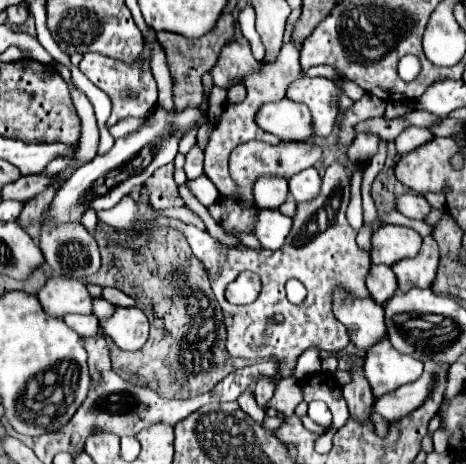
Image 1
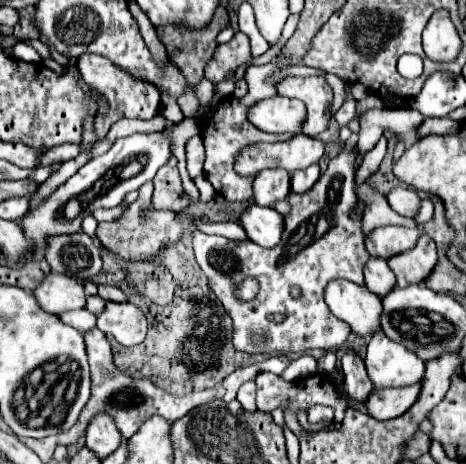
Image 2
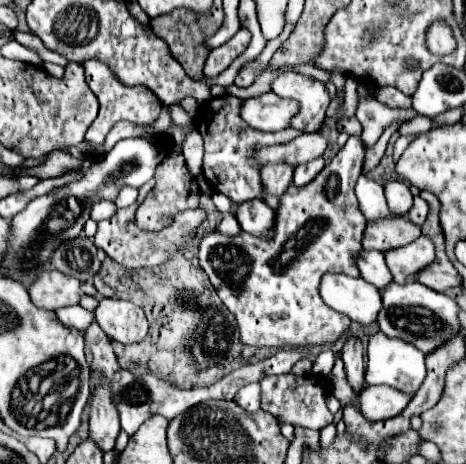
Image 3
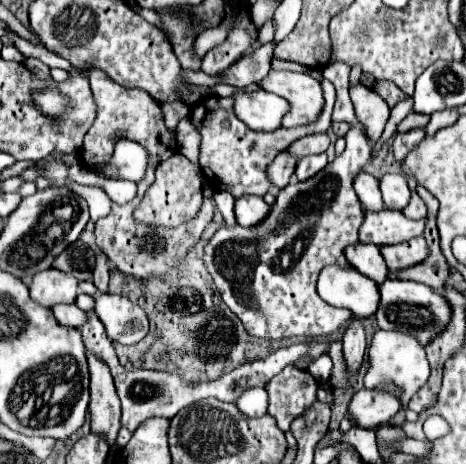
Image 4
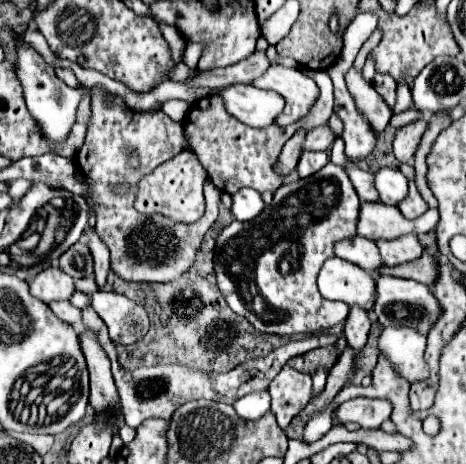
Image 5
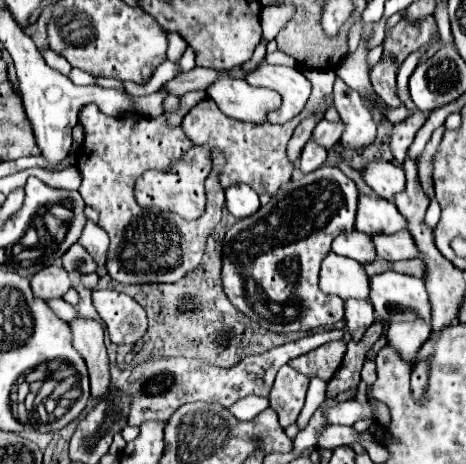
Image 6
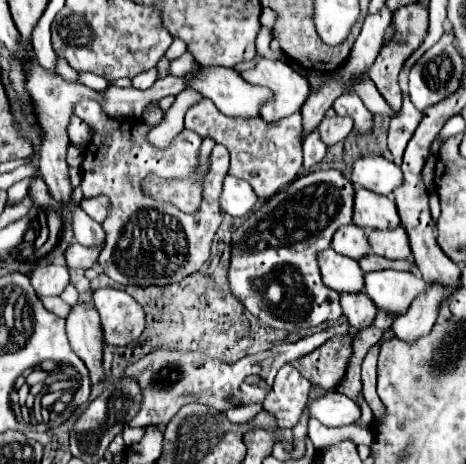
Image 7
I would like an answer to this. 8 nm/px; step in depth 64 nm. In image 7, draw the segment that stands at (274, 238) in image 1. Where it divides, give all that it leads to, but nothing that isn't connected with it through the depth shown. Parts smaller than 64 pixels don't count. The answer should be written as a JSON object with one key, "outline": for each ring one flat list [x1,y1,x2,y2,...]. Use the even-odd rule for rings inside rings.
{"outline":[[232,176,224,178,220,206,226,214,230,214,234,218,242,218,254,210,256,200,258,200,258,196,254,194,254,190,248,182,244,182,240,178,232,178]]}

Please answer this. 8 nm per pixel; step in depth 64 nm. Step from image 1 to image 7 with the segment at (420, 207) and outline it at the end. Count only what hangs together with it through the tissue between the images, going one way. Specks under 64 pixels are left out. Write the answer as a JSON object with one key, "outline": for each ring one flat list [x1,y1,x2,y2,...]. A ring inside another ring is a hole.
{"outline":[[364,156,354,162,350,180,366,190,390,196,402,184,402,170,384,156]]}

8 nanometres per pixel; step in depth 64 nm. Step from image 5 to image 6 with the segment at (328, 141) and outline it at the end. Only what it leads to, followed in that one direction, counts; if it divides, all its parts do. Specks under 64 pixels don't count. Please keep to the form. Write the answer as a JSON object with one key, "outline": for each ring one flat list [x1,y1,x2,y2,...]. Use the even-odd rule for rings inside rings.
{"outline":[[322,120,316,124,314,132,312,132,312,140,320,146,324,146,326,150,330,150,336,142,340,142,340,136,344,132,344,124,342,122,328,122]]}

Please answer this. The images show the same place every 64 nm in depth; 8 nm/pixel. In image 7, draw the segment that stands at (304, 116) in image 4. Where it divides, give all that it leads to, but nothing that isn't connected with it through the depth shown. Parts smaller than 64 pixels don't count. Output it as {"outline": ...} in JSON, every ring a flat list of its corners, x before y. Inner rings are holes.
{"outline":[[262,58,256,68,240,72,240,76,248,84,266,86,274,92,274,100,264,104,264,108,260,110,260,116,266,122,276,122,292,116,294,112,300,112,302,104,310,96,310,84,306,76,296,72,286,62]]}

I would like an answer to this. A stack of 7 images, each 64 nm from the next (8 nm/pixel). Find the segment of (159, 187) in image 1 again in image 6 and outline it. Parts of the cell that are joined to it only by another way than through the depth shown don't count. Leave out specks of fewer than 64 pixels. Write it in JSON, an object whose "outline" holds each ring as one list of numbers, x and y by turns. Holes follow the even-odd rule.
{"outline":[[192,148,182,156,176,164,168,166,168,170,148,170,136,180,136,202,144,208,156,206,164,212,174,212,186,220,196,220,204,214,206,196,204,196,204,178,210,174,210,160,206,148],[144,194,150,200,144,204]]}

